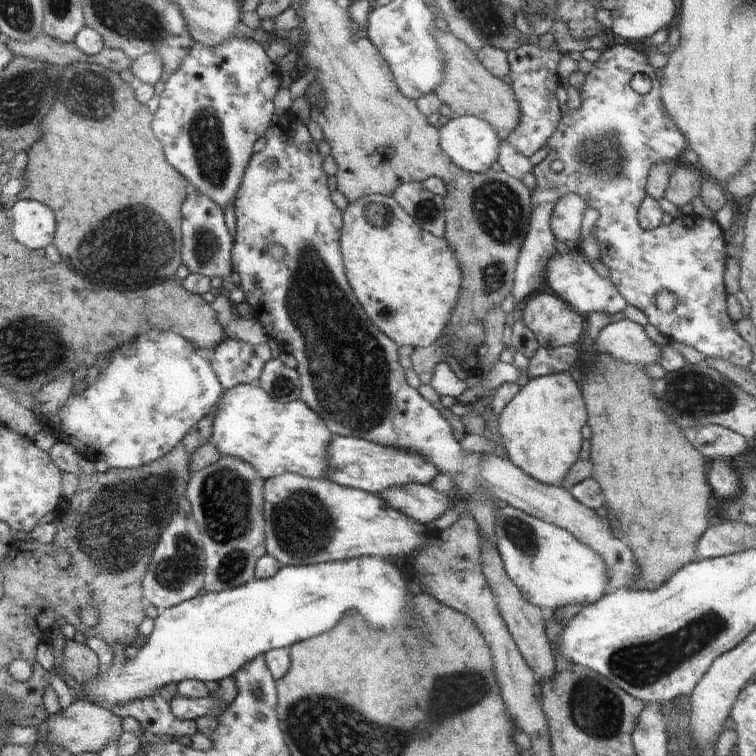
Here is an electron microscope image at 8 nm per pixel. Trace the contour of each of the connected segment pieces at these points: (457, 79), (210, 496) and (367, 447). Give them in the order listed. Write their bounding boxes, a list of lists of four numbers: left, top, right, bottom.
[[433,30,520,140],[185,455,267,592],[326,435,441,493]]

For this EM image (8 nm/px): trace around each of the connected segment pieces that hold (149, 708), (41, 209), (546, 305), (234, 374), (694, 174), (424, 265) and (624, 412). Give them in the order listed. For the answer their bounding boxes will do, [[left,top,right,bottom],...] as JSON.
[[118,689,197,740],[11,199,57,250],[522,292,587,348],[208,337,272,391],[664,164,702,208],[339,196,463,349],[584,355,715,589]]

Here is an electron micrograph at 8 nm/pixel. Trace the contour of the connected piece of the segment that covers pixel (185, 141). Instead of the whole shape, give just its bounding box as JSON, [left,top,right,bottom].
[151,35,281,210]

